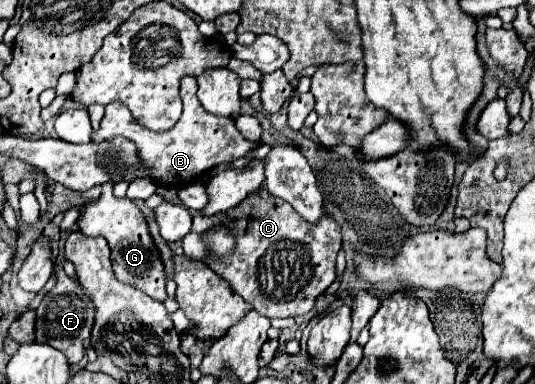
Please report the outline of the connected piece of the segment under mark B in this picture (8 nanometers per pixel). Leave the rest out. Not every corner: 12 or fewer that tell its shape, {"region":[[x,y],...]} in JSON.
{"region":[[181,79],[183,115],[165,133],[115,101],[93,141],[125,137],[153,181],[183,189],[253,143]]}

